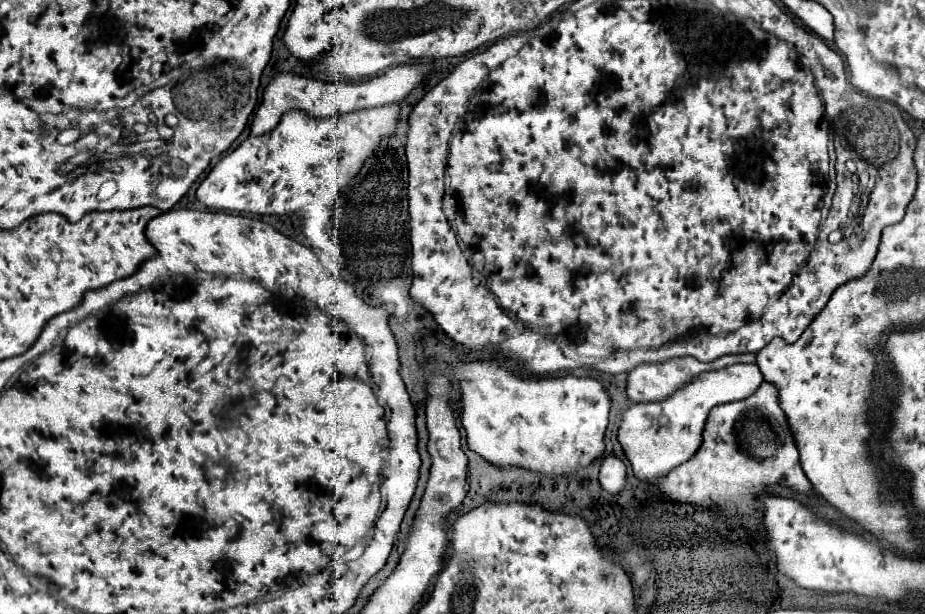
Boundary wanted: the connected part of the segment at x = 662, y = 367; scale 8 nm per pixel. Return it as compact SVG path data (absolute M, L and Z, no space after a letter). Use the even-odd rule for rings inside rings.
M747 354L747 356L723 356L719 360L713 360L711 364L703 364L703 362L687 356L687 358L665 360L663 364L639 364L627 376L627 396L633 402L657 402L657 400L663 400L663 398L671 396L677 388L687 384L693 376L699 376L699 374L709 372L709 370L719 370L719 368L725 368L725 366L731 366L731 364L739 364L739 362L753 364L755 360L757 360L755 354Z

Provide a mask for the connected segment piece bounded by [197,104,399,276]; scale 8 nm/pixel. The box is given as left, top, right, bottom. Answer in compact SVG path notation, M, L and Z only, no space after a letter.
M399 104L323 120L313 120L299 110L291 110L271 134L249 136L241 146L227 152L199 184L197 200L213 210L247 214L289 214L302 208L298 224L300 231L310 237L310 243L301 246L313 250L331 274L341 276L343 248L339 248L331 238L331 232L327 232L333 214L330 208L339 198L339 190L359 172L365 158L379 146L381 138L395 130L397 116Z

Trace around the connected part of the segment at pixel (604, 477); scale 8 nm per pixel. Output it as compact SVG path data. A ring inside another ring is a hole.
M607 456L601 464L599 482L611 494L621 492L621 488L625 486L625 464L617 456Z

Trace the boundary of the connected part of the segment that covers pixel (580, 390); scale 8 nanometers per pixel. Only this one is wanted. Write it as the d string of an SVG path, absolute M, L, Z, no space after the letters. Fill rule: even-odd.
M469 362L455 366L461 382L463 428L467 430L469 448L495 466L521 466L547 476L571 474L589 466L605 450L603 438L609 422L611 400L603 386L593 378L521 378L497 362Z

